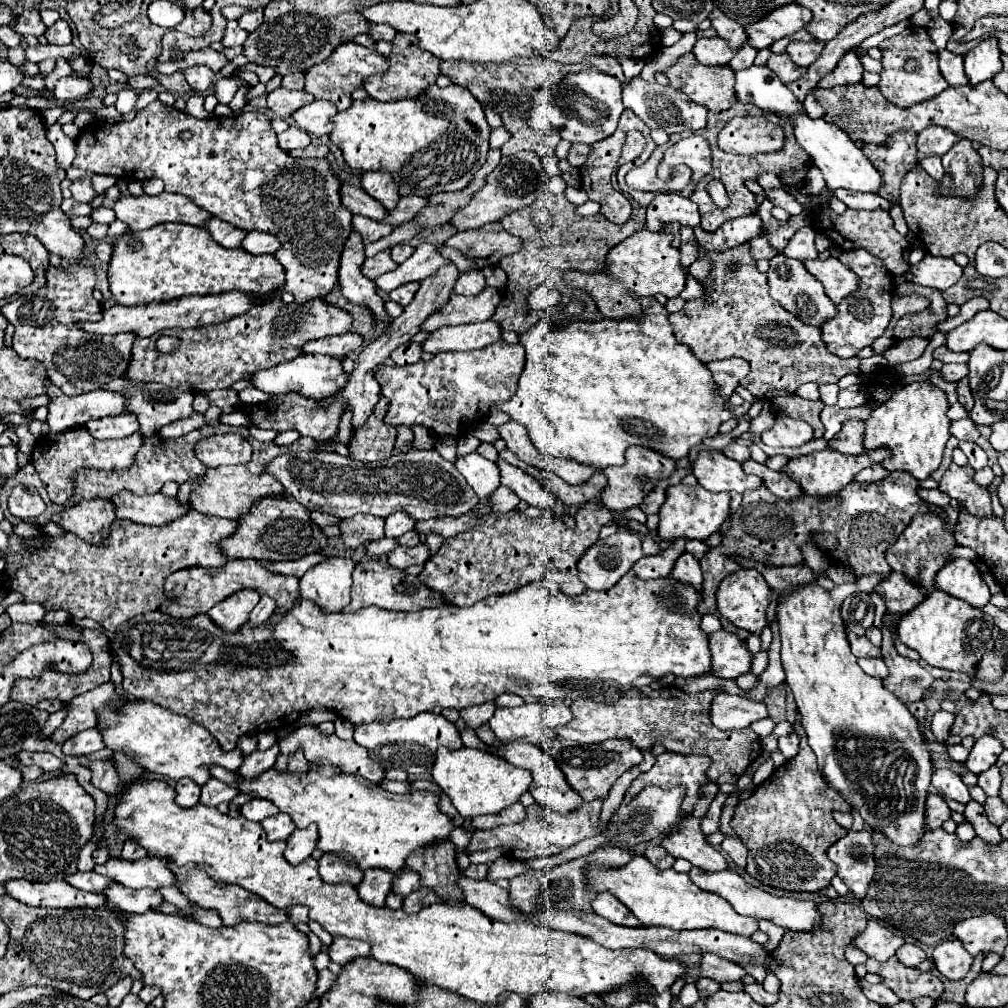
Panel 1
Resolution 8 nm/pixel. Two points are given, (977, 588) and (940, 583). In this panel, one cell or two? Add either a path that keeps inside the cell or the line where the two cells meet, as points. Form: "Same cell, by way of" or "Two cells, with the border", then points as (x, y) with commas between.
Same cell, by way of (974, 587)

